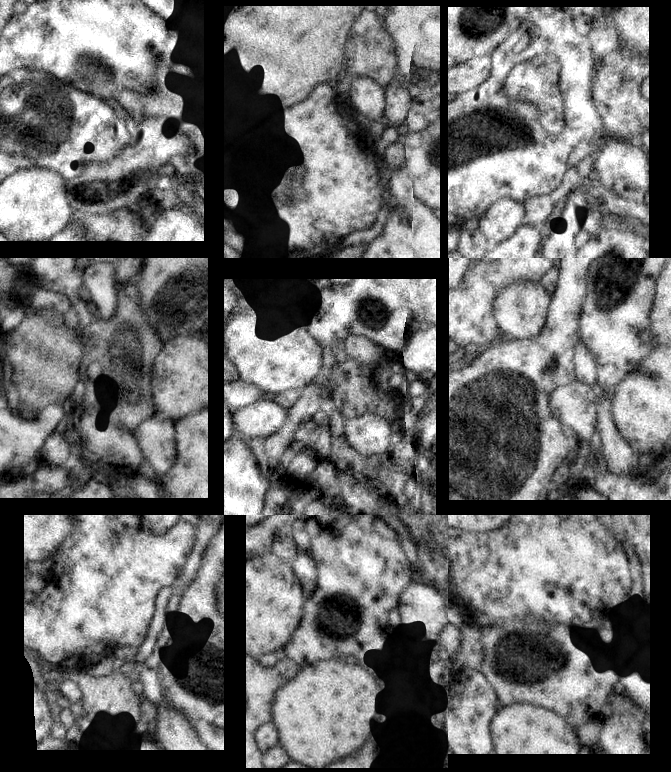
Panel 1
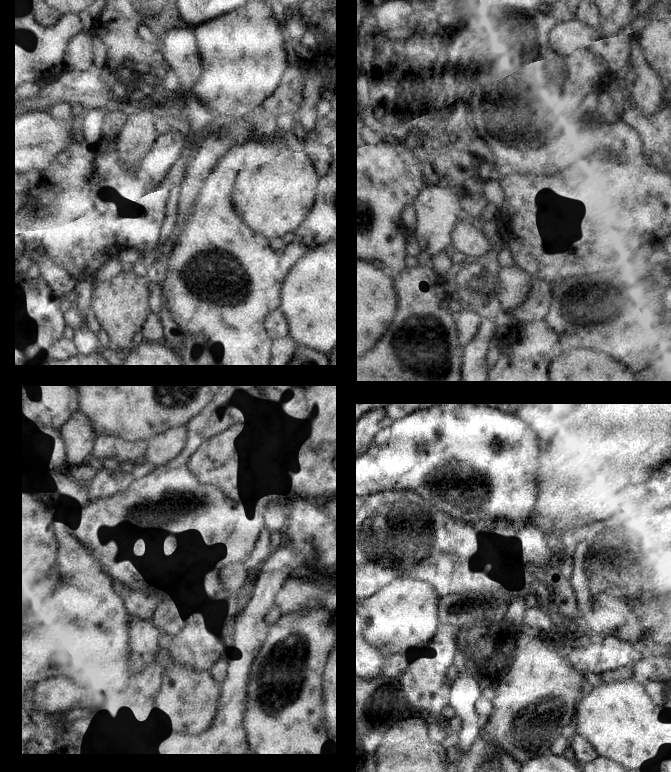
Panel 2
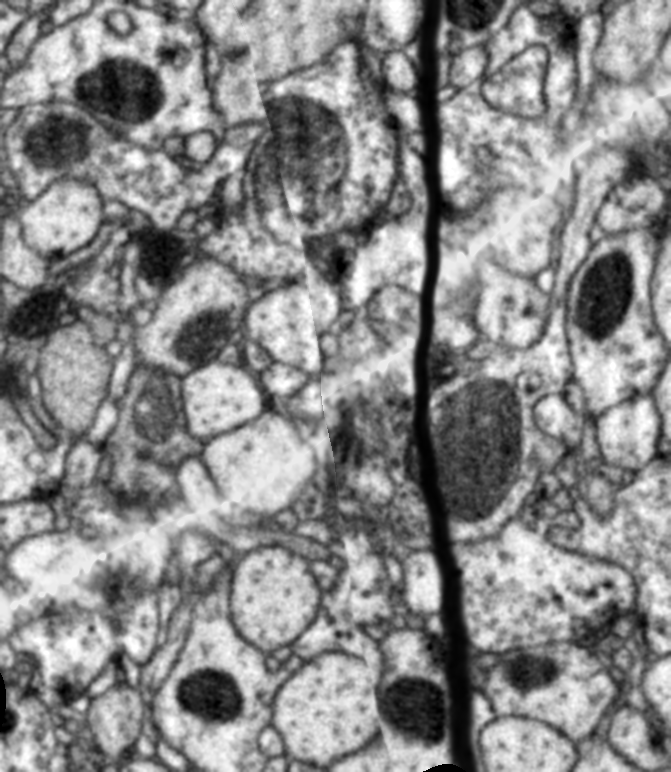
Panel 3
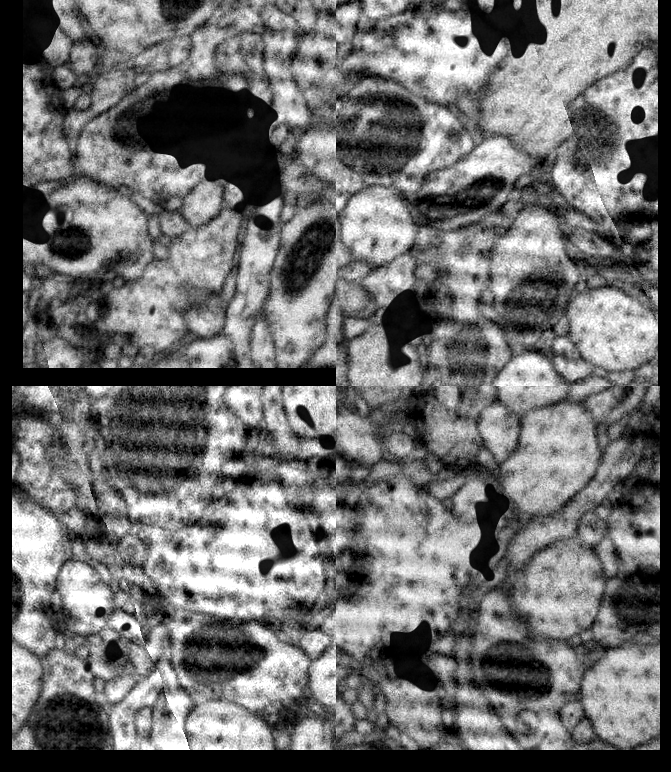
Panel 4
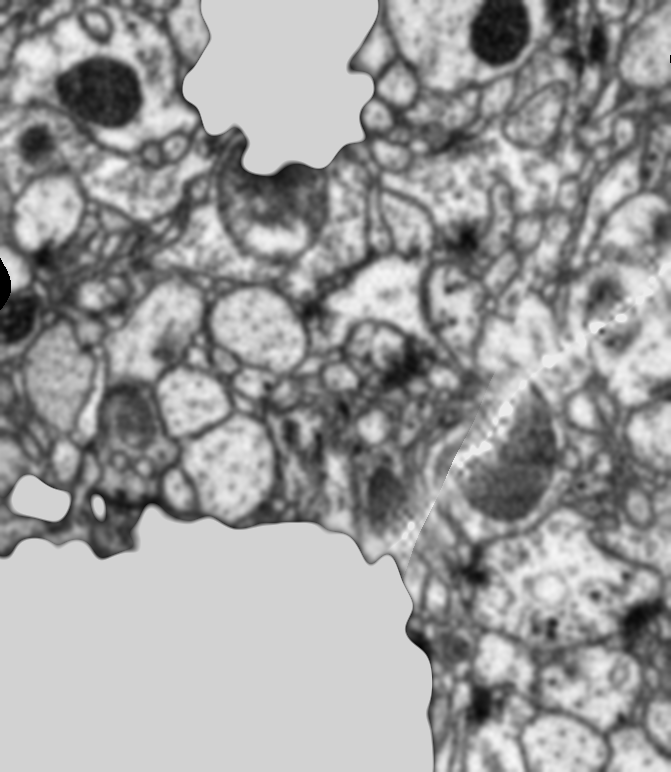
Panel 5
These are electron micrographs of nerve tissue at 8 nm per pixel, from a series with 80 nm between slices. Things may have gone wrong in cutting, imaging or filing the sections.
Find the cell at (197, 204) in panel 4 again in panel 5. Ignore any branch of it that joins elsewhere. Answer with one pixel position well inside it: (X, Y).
(529, 231)

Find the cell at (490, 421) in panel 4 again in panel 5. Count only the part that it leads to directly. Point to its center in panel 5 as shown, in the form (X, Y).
(177, 493)

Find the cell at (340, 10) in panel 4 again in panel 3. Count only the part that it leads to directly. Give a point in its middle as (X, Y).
(19, 43)

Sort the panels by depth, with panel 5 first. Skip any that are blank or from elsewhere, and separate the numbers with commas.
5, 3, 2, 1, 4

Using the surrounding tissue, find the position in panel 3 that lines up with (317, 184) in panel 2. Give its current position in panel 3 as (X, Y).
(314, 599)

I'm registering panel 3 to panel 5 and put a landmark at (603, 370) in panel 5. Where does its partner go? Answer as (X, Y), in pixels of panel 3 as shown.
(579, 374)

